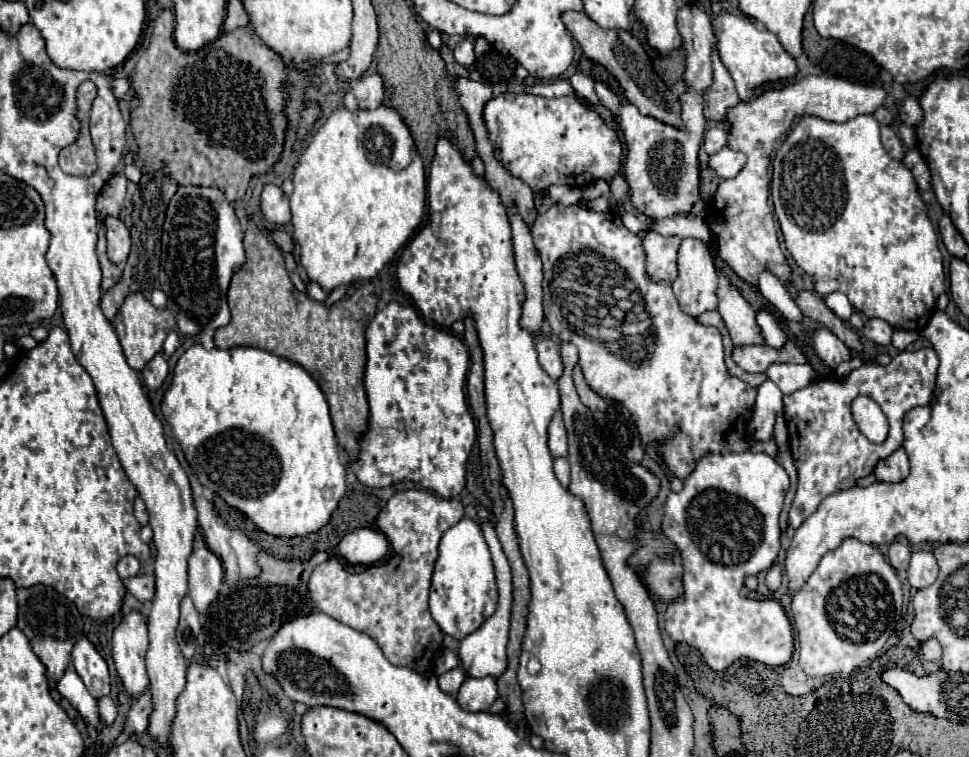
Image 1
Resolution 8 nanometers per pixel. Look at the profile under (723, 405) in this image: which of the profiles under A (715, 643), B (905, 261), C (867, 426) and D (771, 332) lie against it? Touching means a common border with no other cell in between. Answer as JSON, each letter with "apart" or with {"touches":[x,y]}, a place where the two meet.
{"A":{"touches":[714,453]},"B":"apart","C":"apart","D":"apart"}

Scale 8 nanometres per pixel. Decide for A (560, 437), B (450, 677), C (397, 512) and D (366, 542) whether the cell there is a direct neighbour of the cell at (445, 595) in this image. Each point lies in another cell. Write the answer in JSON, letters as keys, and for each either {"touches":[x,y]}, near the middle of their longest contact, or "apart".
{"A":"apart","B":"apart","C":{"touches":[432,574]},"D":"apart"}

